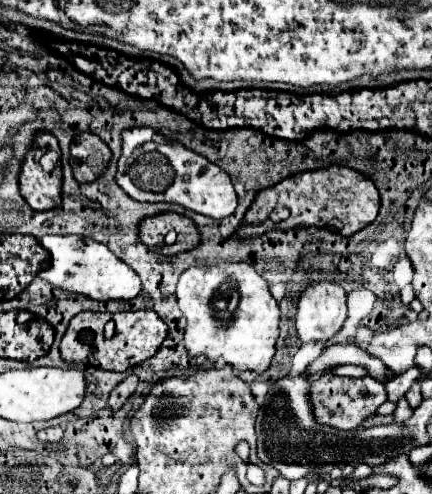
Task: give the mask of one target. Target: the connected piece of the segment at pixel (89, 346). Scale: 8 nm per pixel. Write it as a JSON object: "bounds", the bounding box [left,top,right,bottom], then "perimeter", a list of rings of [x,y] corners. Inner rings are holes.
{"bounds":[61,310,169,372],"perimeter":[[[137,310],[137,312],[117,312],[117,314],[101,314],[101,312],[79,312],[63,340],[61,340],[61,358],[65,362],[89,362],[93,356],[93,366],[113,372],[125,372],[127,368],[133,368],[147,358],[155,356],[161,348],[163,340],[169,336],[167,324],[153,312],[153,310]],[[113,320],[117,322],[115,336],[111,340],[103,338],[103,326]]]}

